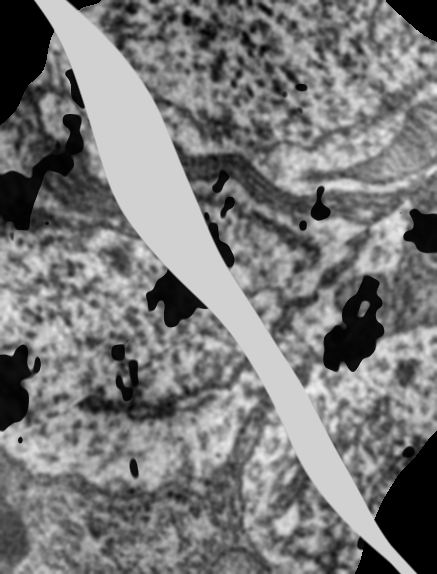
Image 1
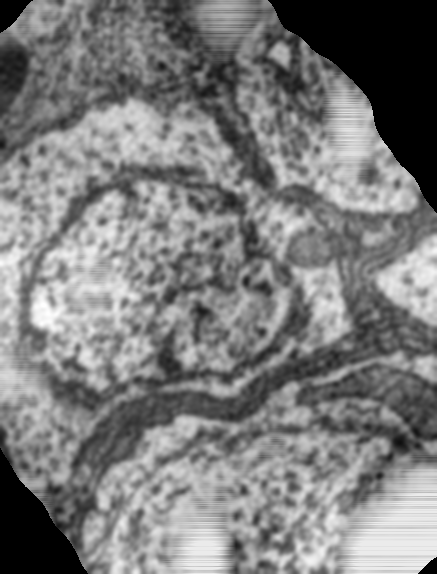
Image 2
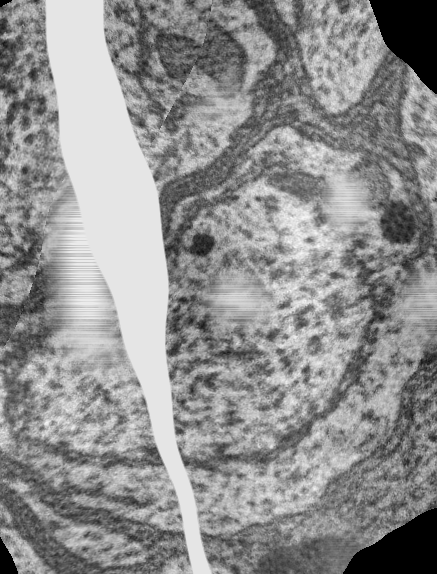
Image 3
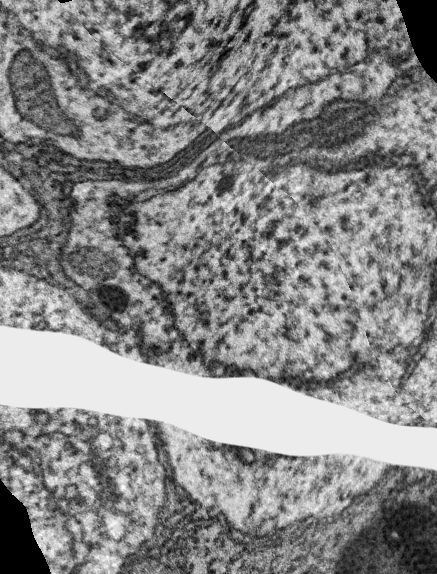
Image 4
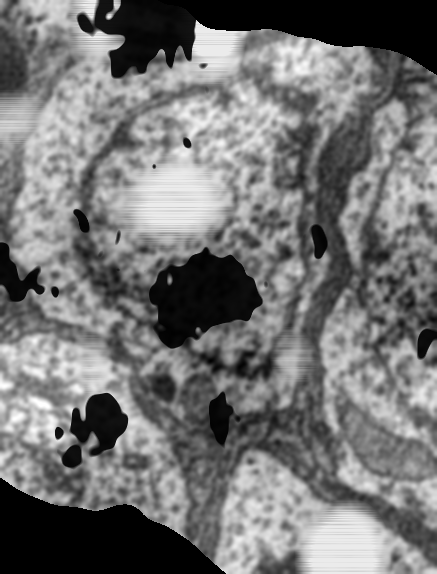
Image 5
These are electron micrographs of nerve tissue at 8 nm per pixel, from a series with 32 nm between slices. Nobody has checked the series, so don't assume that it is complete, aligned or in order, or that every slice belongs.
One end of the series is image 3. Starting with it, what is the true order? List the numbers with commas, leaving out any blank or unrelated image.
3, 4, 5, 1, 2

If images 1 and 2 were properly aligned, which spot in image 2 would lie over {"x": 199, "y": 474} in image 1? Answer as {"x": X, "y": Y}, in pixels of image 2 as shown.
{"x": 178, "y": 105}

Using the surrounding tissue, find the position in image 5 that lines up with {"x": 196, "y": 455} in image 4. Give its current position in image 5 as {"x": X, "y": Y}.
{"x": 73, "y": 298}

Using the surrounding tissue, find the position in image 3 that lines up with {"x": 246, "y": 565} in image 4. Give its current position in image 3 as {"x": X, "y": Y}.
{"x": 414, "y": 450}

